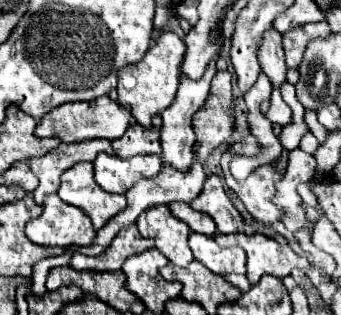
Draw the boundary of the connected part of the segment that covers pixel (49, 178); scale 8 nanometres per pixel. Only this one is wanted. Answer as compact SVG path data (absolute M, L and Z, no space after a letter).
M92 139L79 143L69 143L69 145L61 143L57 149L49 151L47 155L37 157L37 159L29 159L29 167L35 173L35 177L39 179L39 187L33 191L35 203L41 205L45 195L57 193L59 177L61 177L63 171L67 171L75 163L93 162L97 153L101 152L113 155L111 141Z

